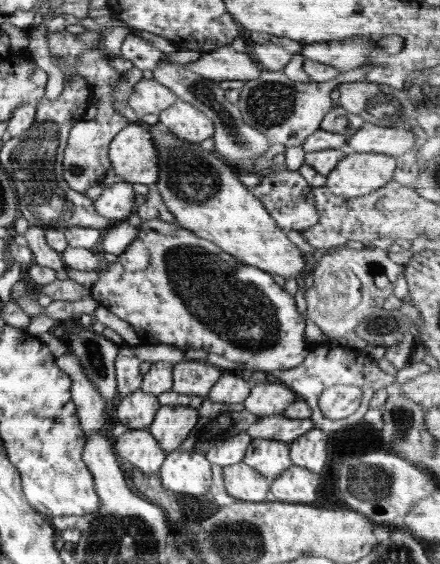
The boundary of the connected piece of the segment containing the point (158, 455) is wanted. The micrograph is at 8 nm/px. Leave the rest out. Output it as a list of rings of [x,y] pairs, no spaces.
[[[128,429],[113,444],[118,456],[149,475],[158,474],[167,451],[162,450],[149,429]]]

